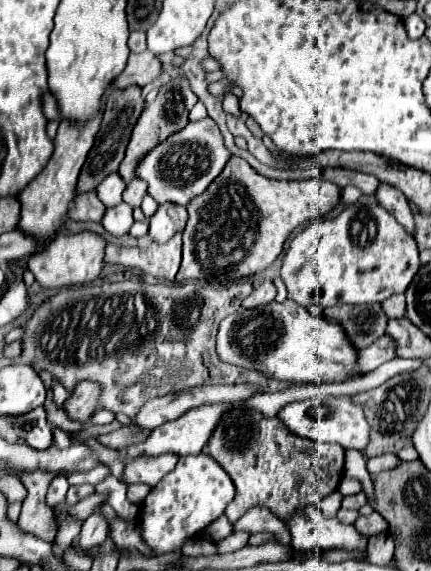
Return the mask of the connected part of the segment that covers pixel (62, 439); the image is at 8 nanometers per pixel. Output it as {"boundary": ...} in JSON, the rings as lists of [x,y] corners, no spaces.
{"boundary":[[[59,427],[53,428],[54,445],[60,449],[68,448],[72,444],[70,435]]]}

